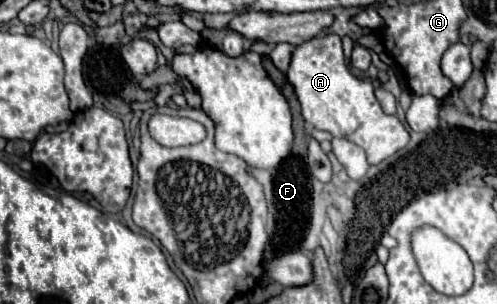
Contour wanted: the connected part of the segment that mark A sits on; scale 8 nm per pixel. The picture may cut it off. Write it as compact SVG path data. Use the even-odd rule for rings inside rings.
M321 32L313 40L299 44L291 56L287 78L295 88L305 122L319 130L331 132L337 138L349 138L361 146L369 164L383 162L389 154L409 144L409 132L395 114L381 112L381 106L373 94L373 86L367 80L357 80L343 58L341 38L337 34Z

